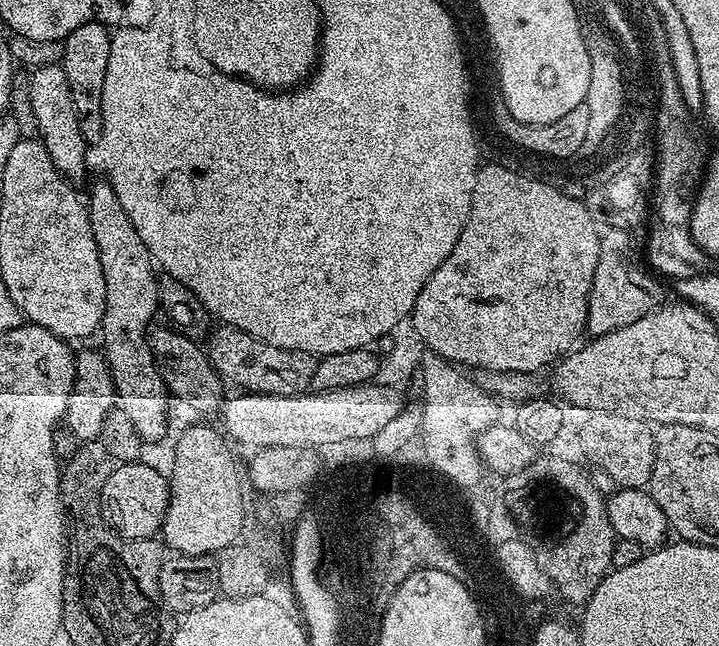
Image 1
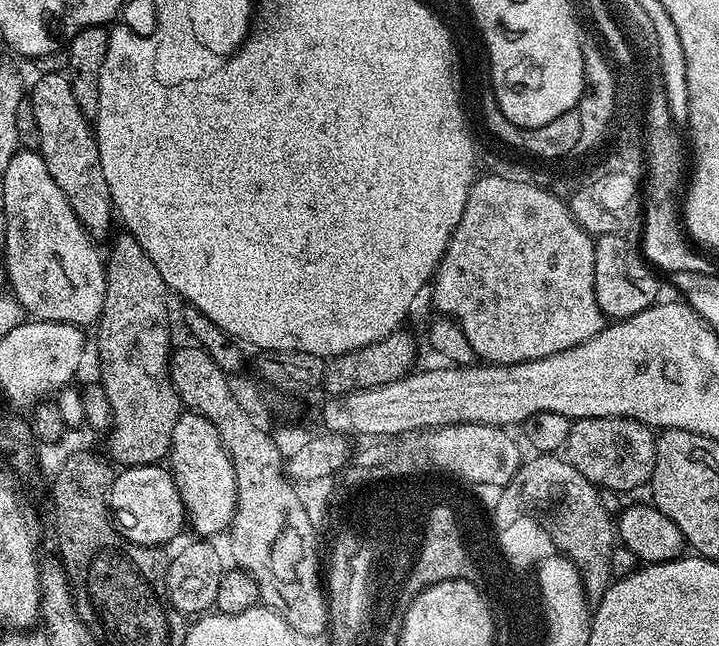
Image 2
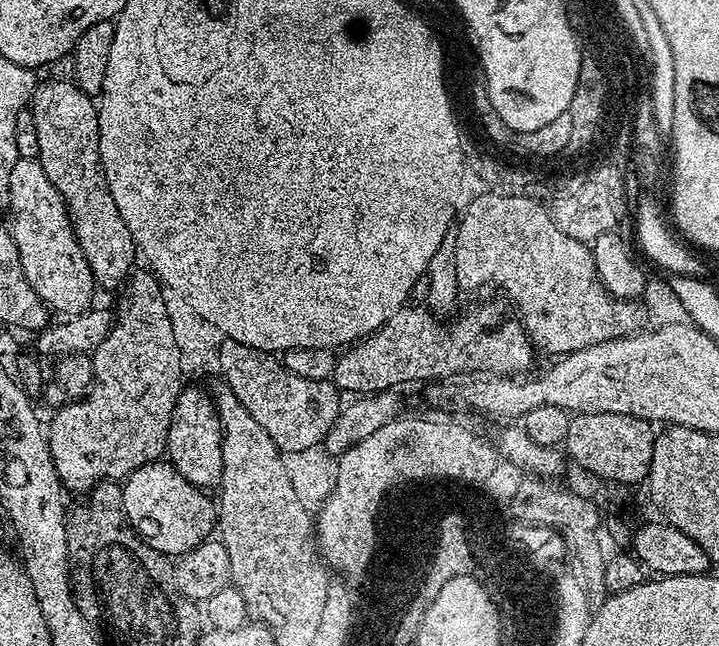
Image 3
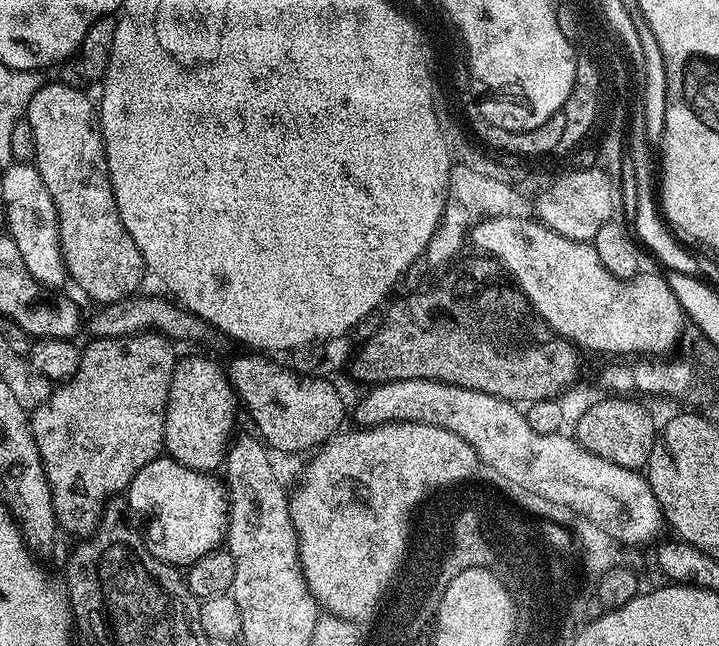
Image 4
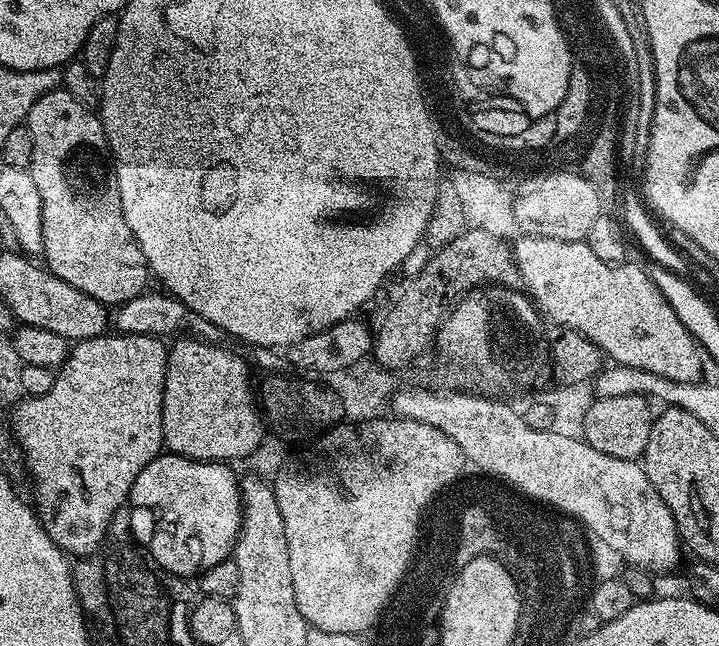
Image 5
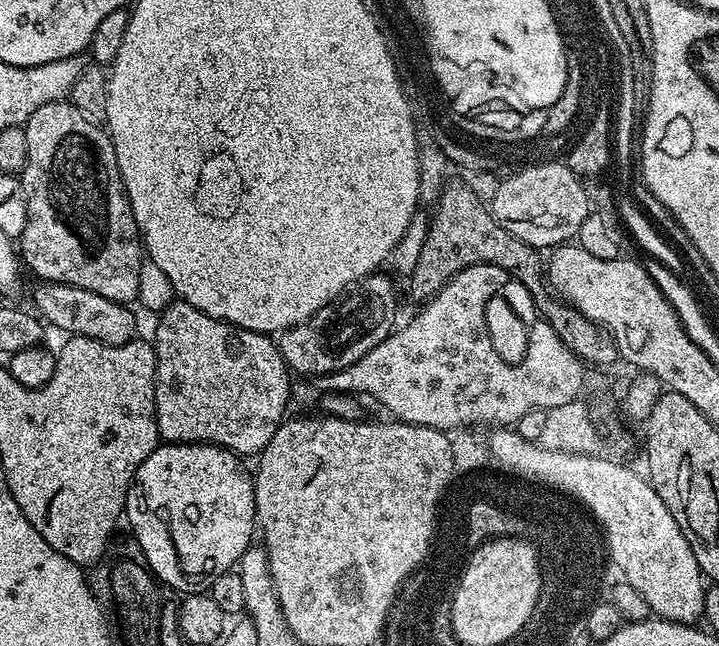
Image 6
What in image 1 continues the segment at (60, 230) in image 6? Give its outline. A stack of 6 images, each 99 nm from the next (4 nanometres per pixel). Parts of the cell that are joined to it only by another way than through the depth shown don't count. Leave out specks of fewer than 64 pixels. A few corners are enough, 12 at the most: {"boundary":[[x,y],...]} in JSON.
{"boundary":[[60,64],[32,68],[40,143],[69,182],[88,168]]}

